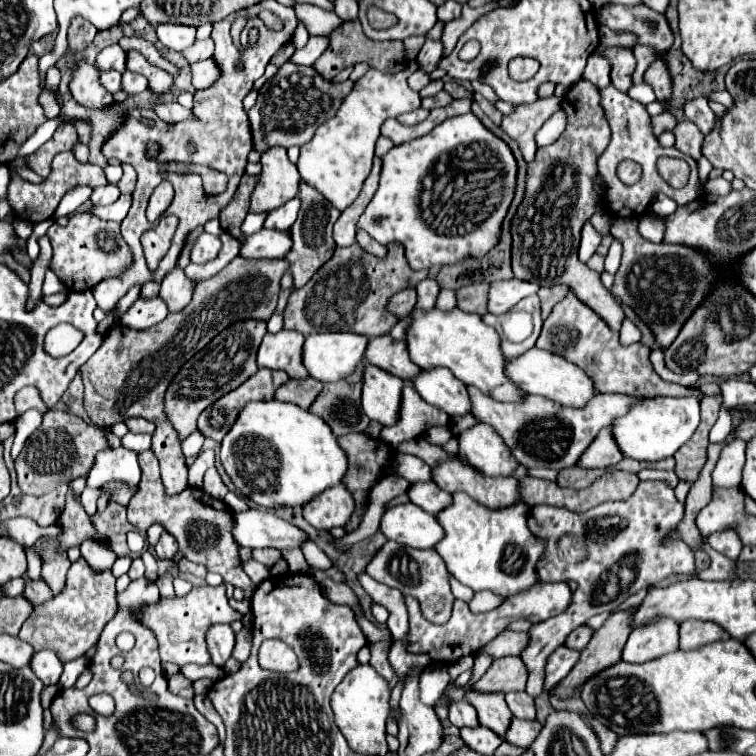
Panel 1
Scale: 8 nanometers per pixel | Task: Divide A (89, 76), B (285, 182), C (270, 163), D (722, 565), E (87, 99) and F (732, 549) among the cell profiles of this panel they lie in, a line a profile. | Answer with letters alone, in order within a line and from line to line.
A E
B C
D
F

